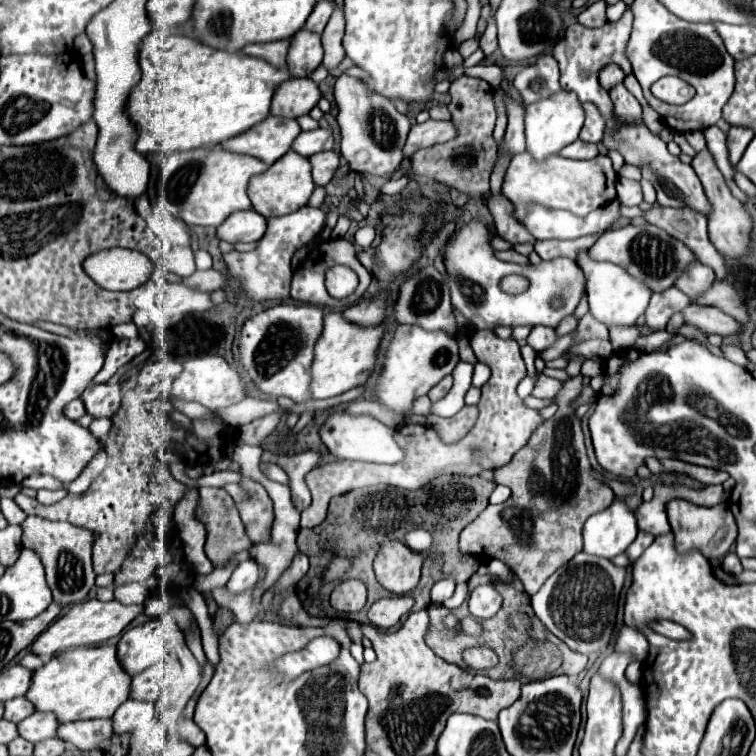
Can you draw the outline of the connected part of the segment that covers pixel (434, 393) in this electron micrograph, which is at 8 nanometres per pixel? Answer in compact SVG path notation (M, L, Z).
M448 375L448 377L444 377L436 387L432 387L432 391L428 393L428 397L432 399L432 402L438 401L438 399L442 399L450 389L452 389L452 375Z

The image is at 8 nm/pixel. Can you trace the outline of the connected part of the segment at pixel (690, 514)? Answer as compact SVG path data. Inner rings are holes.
M674 499L666 503L668 521L672 525L672 531L676 535L676 549L680 553L688 553L692 549L698 549L706 559L710 557L724 557L730 549L730 545L736 541L736 521L728 507L698 507L686 499Z

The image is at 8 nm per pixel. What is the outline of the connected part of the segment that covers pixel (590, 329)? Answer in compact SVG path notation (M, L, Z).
M588 312L580 319L572 339L574 339L574 343L582 343L588 339L610 339L610 333L608 333L606 325L592 319L592 315Z

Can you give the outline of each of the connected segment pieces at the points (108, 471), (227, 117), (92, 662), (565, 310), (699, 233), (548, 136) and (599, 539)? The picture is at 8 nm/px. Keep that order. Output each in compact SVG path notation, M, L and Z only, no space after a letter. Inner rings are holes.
M122 443L112 451L110 461L106 469L96 477L96 481L88 487L86 493L82 495L66 495L54 505L42 505L32 497L26 495L16 495L14 501L16 505L26 513L26 515L38 515L42 519L50 521L68 521L76 527L84 527L96 535L94 547L92 547L92 563L96 575L108 573L108 571L118 571L124 559L128 557L128 551L132 551L132 543L136 541L136 535L146 533L146 515L150 515L158 505L162 505L166 499L170 505L176 505L176 501L186 493L186 485L178 483L174 477L168 475L170 469L166 463L158 459L150 459L148 455L136 455L136 443ZM166 477L164 491L160 483Z
M148 35L140 47L140 67L142 79L128 99L128 115L140 127L140 137L136 141L136 151L140 153L170 153L218 145L248 131L270 115L270 101L276 87L290 77L286 69L272 67L264 59L244 55L242 51L228 53L212 49L206 43L182 35L170 35L164 41L160 41L158 35Z
M114 645L80 647L52 657L44 667L34 671L26 697L36 705L36 711L52 711L60 723L112 717L114 711L130 699L132 675L120 667Z
M472 219L462 225L442 247L444 267L448 275L448 285L452 293L452 305L462 313L474 329L494 329L498 325L548 325L556 327L566 315L572 313L586 291L586 279L578 263L570 257L556 257L552 261L542 261L538 265L516 265L504 263L494 255L490 245L490 231L480 219ZM518 273L528 279L528 289L518 295L504 293L500 287L502 277ZM560 299L562 307L554 307L552 301Z
M652 207L646 213L646 221L666 229L674 239L678 237L684 241L684 245L694 251L696 259L700 263L712 267L716 280L726 278L726 265L724 257L716 251L716 247L710 243L706 233L706 217L700 211L694 211L692 207Z
M560 91L548 99L540 99L526 107L526 151L534 157L534 161L544 161L550 155L558 155L566 145L578 139L578 133L584 125L584 111L574 93Z
M614 501L606 511L592 515L584 525L584 551L588 555L612 559L626 551L636 539L638 523L634 509L624 501Z

